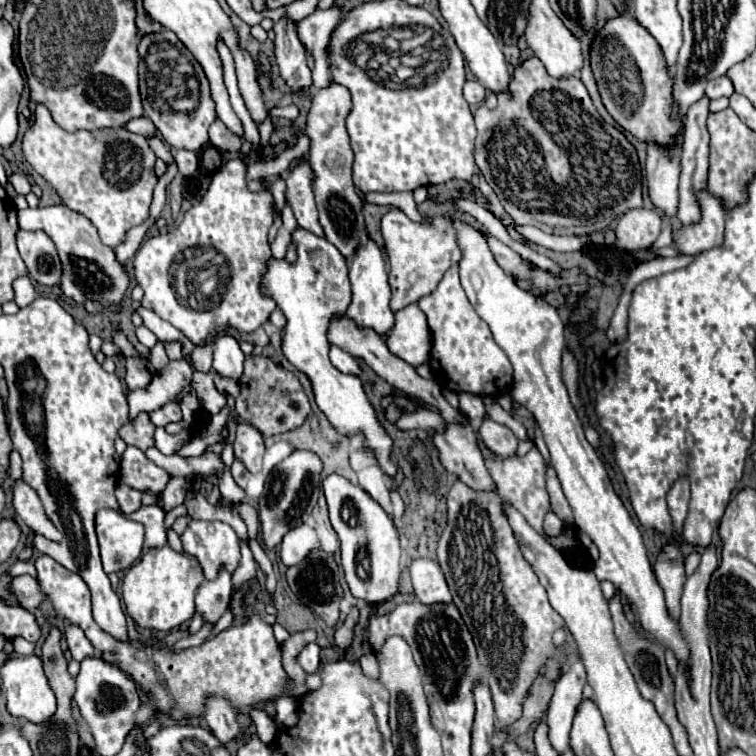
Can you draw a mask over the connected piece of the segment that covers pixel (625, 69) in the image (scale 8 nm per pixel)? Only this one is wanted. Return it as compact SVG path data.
M629 3L617 7L617 11L617 17L597 29L589 51L601 101L609 115L635 139L645 143L671 143L671 135L679 131L679 123L675 123L675 107L671 107L673 79L667 71L663 51L659 51L659 43L635 23Z

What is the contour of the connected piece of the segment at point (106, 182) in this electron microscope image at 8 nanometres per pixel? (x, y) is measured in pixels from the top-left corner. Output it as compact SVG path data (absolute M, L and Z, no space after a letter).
M37 105L33 113L33 123L23 135L23 155L31 163L31 167L55 189L55 193L69 209L83 213L97 227L99 237L105 245L117 247L131 227L147 221L149 205L153 199L153 187L157 183L157 175L153 171L157 157L147 145L145 137L135 135L123 127L69 133L53 121L47 107Z

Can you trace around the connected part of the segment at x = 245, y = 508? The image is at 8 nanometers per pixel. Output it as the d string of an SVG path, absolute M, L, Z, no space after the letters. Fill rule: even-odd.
M242 503L232 508L241 516L248 528L248 536L257 539L259 536L259 516L258 511L248 503Z

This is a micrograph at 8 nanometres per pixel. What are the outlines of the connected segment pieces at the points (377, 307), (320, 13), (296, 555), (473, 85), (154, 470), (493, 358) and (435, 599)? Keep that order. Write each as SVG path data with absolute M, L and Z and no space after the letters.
M367 239L365 245L359 247L359 251L355 251L355 255L351 255L351 259L349 259L349 281L351 281L353 297L351 297L351 307L347 309L347 315L351 319L355 319L361 327L371 327L381 337L385 337L385 333L393 327L393 311L389 309L391 289L387 283L385 255L373 239Z
M333 5L329 9L315 9L309 17L297 23L297 35L303 43L305 51L313 55L315 69L313 69L313 87L321 89L331 83L329 65L327 65L327 43L331 41L331 31L339 27L343 21L343 9Z
M299 525L283 537L279 557L287 567L291 567L291 565L297 565L299 561L303 561L317 547L319 547L317 533L309 525Z
M465 81L463 95L465 95L469 105L481 105L485 95L487 95L487 89L479 81Z
M127 445L125 453L121 455L121 481L139 491L163 491L169 483L169 473L153 465L143 451Z
M457 265L447 269L437 289L423 299L419 299L421 311L427 315L427 323L433 337L429 367L433 379L455 393L473 393L473 395L491 395L499 397L509 393L513 381L513 369L505 351L493 341L491 329L471 307L461 283Z
M415 559L411 563L411 579L413 579L415 597L423 605L451 603L451 593L447 589L443 571L437 561Z

